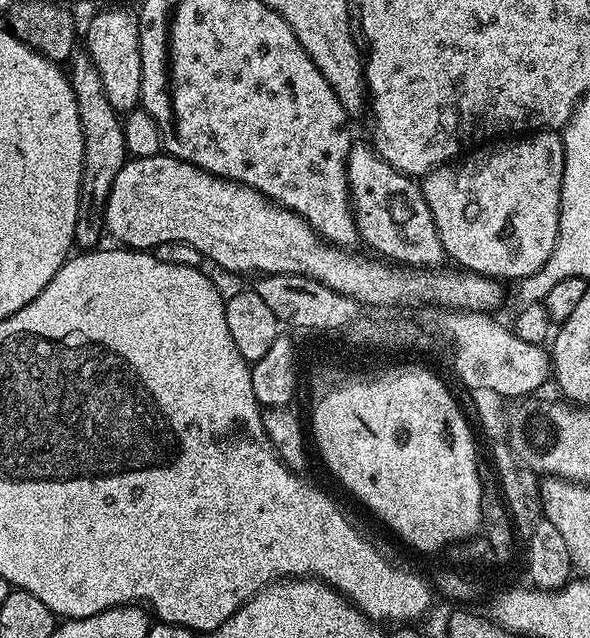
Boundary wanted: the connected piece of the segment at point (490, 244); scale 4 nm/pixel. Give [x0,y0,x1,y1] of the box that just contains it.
[420,129,564,279]

